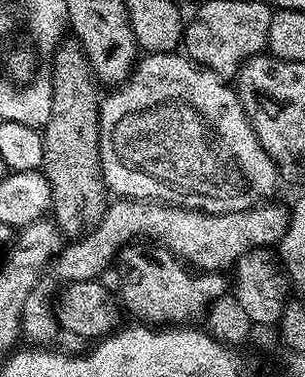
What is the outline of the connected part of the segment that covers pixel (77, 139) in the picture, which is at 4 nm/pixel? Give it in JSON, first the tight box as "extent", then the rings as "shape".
{"extent":[41,38,109,241],"shape":[[[74,38],[60,40],[50,60],[49,79],[53,106],[49,122],[41,129],[41,171],[51,184],[51,206],[55,224],[64,237],[72,241],[89,235],[96,228],[101,218],[105,218],[109,203],[107,183],[103,180],[103,167],[99,157],[101,85],[89,66],[85,50]]]}

